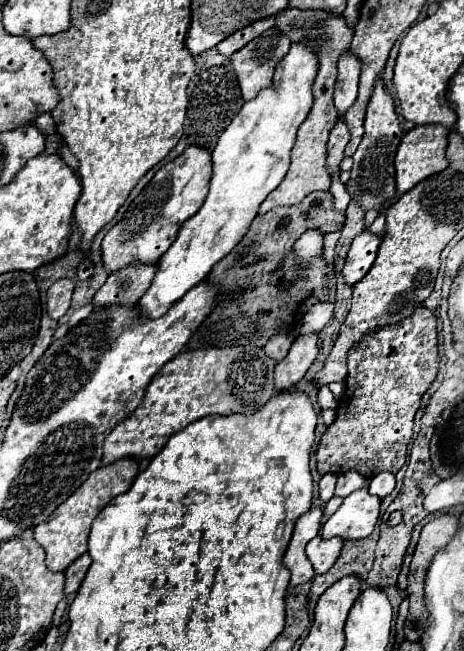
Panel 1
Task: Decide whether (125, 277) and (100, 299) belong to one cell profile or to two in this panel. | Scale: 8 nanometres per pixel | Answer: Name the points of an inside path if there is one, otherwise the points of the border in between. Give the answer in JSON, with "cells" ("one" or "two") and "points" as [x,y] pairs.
{"cells":"one","points":[[113,290]]}

